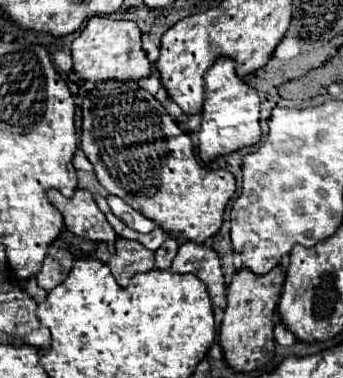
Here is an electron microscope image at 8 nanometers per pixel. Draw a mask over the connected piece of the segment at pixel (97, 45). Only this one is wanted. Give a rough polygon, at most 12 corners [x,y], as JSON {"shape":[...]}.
{"shape":[[92,17],[72,43],[82,81],[150,75],[132,21]]}

